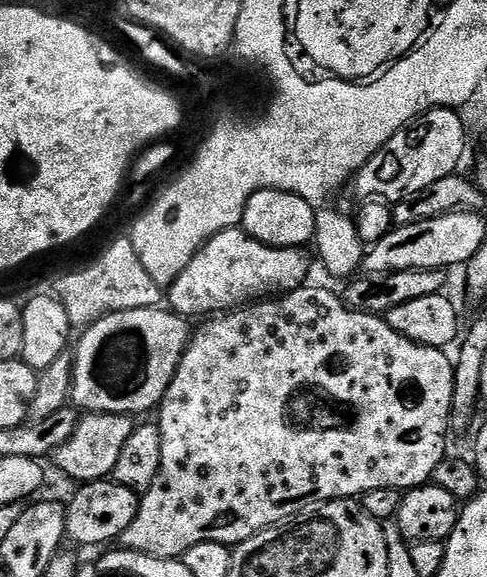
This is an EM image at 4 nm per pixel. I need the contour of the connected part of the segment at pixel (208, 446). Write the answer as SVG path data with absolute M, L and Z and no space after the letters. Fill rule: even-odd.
M304 286L284 292L274 298L264 298L258 302L240 306L226 314L216 315L202 321L199 329L194 329L193 335L184 350L176 373L165 390L162 403L157 408L157 423L161 434L161 466L157 470L157 478L153 478L153 486L149 486L142 493L137 510L137 518L129 522L129 530L125 530L121 537L122 547L149 554L153 558L165 558L177 560L184 556L193 546L201 546L201 542L217 542L234 546L253 538L266 528L272 528L275 524L282 524L297 515L303 508L308 508L321 502L330 500L349 500L361 498L369 490L381 490L381 486L389 486L406 490L409 488L422 488L428 483L437 470L437 466L448 455L447 452L447 428L452 427L451 403L453 402L453 378L455 366L452 357L444 349L430 348L424 344L413 342L397 330L387 325L383 316L370 316L367 312L358 312L347 307L342 295L330 292L327 288L310 288ZM389 386L389 420L379 422L375 420L381 408L369 408L369 406L383 406L387 400L383 398ZM347 412L355 414L357 428L355 432L349 432Z

